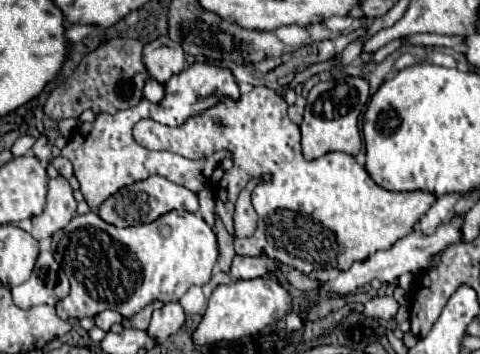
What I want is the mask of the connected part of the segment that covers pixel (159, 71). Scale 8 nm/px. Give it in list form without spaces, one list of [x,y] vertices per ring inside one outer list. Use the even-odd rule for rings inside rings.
[[[159,36],[143,48],[143,62],[149,74],[165,84],[171,76],[185,68],[185,52],[181,44],[169,40],[167,36]]]

